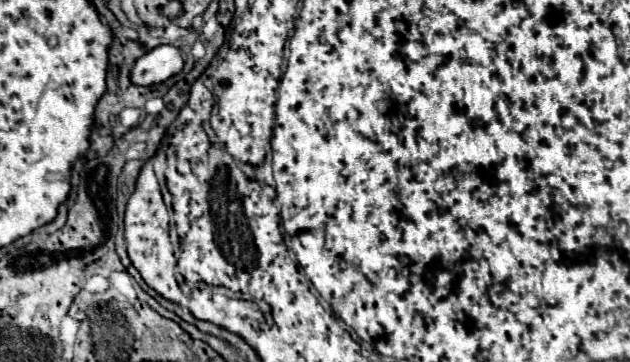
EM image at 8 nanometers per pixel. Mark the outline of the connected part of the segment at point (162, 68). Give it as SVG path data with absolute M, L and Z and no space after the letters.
M158 45L142 59L132 69L132 83L138 85L156 85L164 83L172 75L180 73L184 67L184 61L174 45Z

